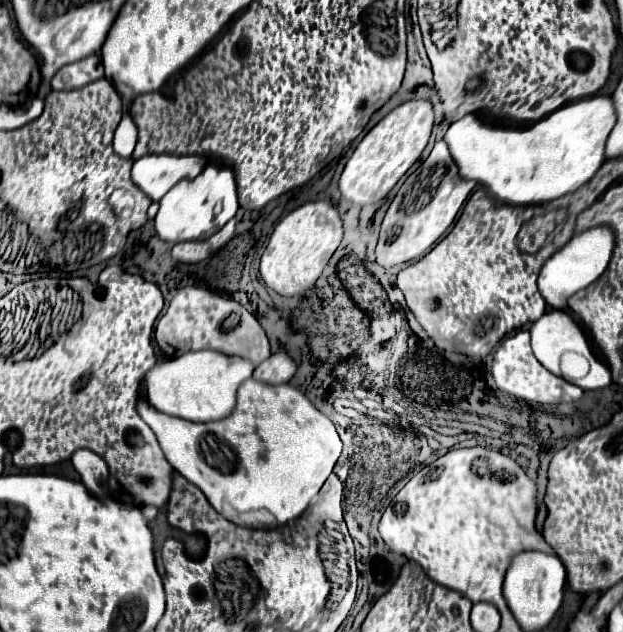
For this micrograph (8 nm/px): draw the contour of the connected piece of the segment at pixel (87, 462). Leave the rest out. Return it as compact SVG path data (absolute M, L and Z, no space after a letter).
M77 450L71 458L75 470L79 472L83 484L93 492L93 494L103 494L101 484L107 478L107 464L103 462L101 456L97 456L91 450Z

